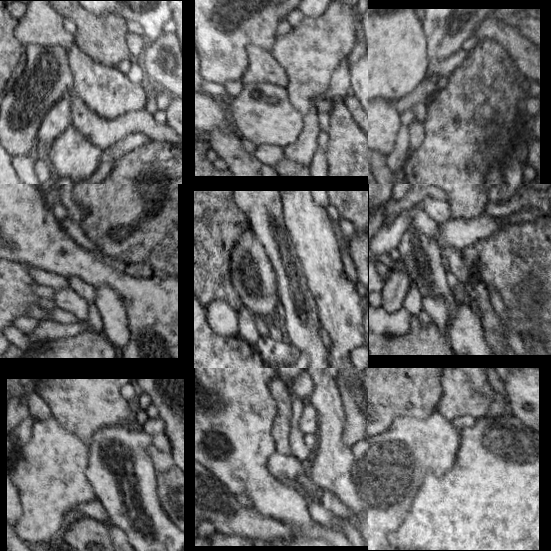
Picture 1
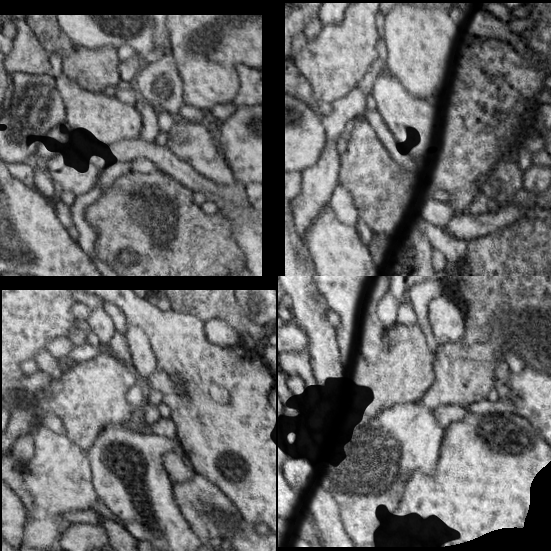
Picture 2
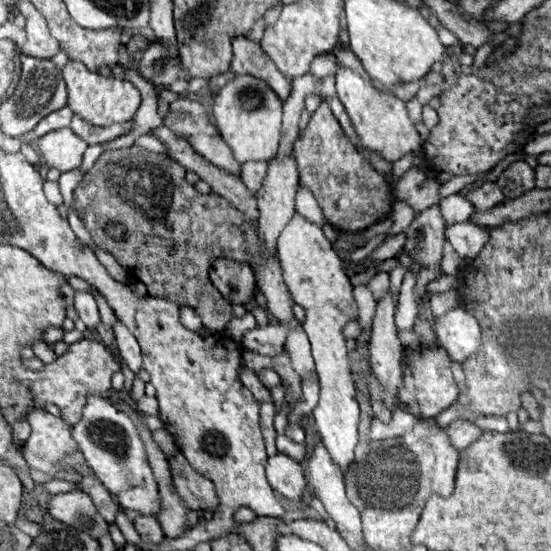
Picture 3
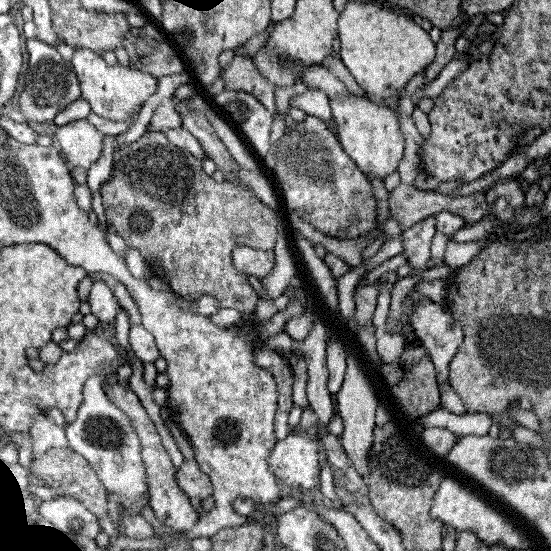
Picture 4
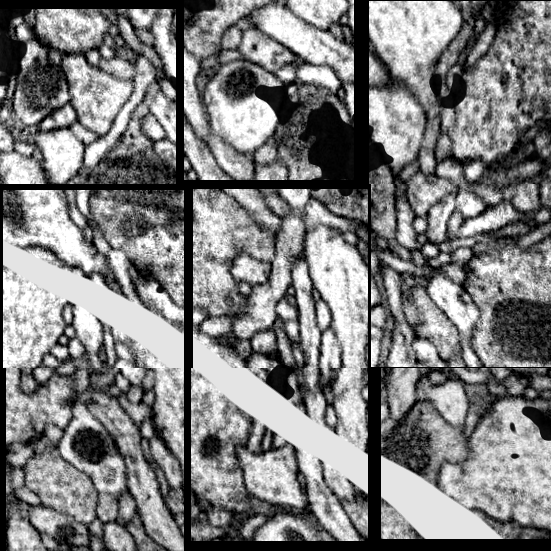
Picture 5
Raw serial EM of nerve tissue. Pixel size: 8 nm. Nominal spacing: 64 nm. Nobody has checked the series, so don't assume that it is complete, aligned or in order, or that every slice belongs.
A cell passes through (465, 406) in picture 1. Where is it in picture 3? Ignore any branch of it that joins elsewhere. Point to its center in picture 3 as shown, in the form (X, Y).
(550, 312)

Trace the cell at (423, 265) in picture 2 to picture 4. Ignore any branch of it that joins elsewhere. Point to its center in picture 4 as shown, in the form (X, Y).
(417, 239)

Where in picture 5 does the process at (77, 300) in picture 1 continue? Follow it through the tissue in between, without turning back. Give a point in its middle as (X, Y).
(87, 329)

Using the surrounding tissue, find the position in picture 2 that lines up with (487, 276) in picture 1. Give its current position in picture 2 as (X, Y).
(482, 275)

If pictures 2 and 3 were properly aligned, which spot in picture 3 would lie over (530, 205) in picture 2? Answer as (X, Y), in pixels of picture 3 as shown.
(541, 197)

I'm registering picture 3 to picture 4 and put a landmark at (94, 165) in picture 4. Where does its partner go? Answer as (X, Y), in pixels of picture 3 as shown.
(67, 171)

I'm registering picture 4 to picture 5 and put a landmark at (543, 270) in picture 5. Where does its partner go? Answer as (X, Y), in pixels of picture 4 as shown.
(529, 282)

